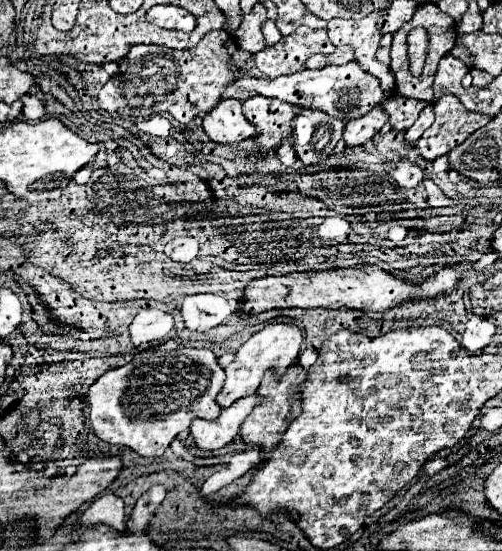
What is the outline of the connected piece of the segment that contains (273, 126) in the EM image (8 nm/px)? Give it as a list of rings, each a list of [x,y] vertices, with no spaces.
[[[261,95],[243,101],[243,113],[257,129],[255,141],[259,143],[259,151],[253,153],[253,157],[263,157],[269,151],[275,151],[289,137],[291,119],[297,115],[293,105]]]

